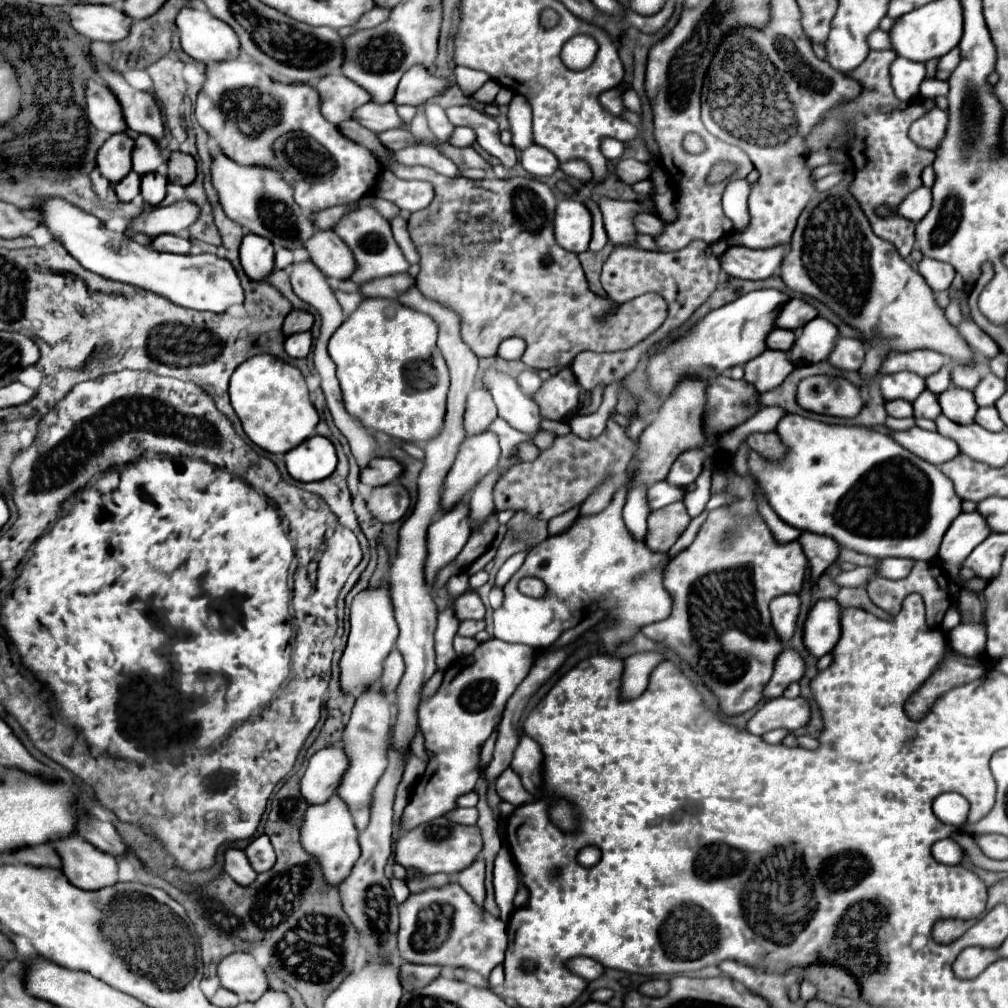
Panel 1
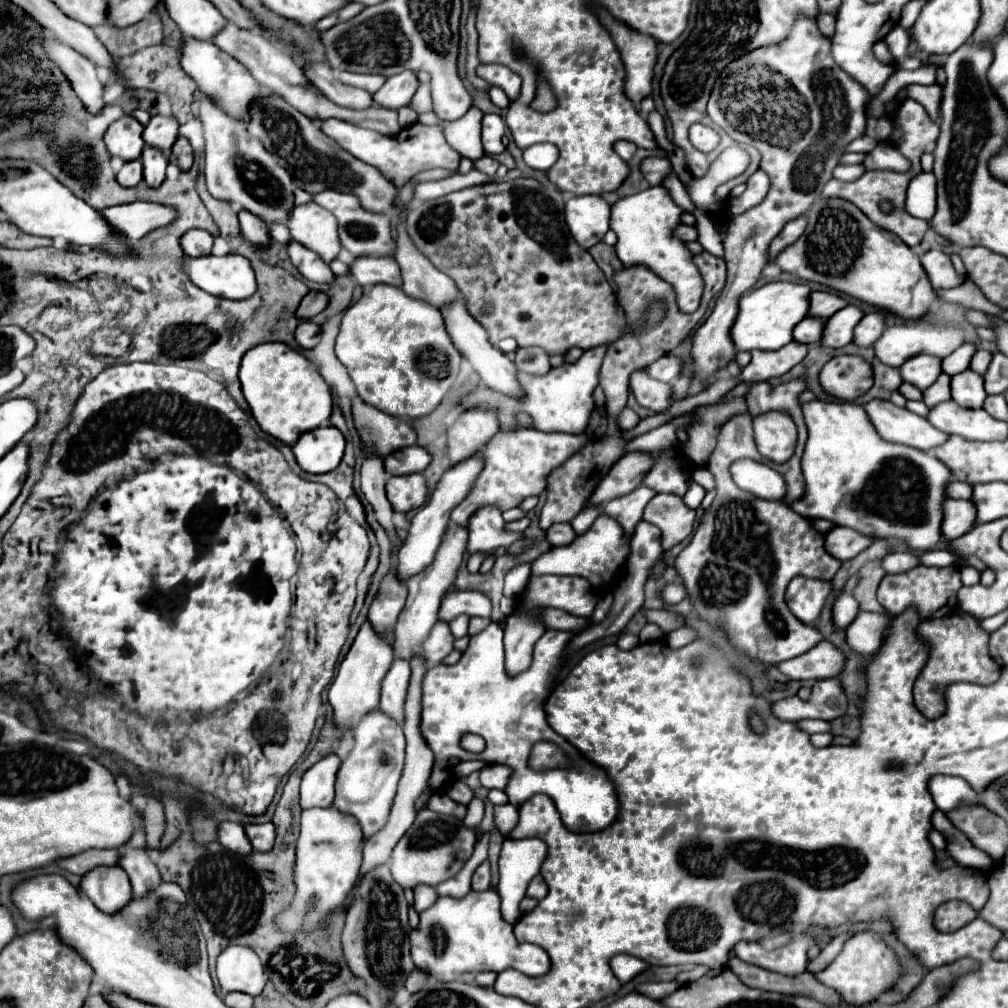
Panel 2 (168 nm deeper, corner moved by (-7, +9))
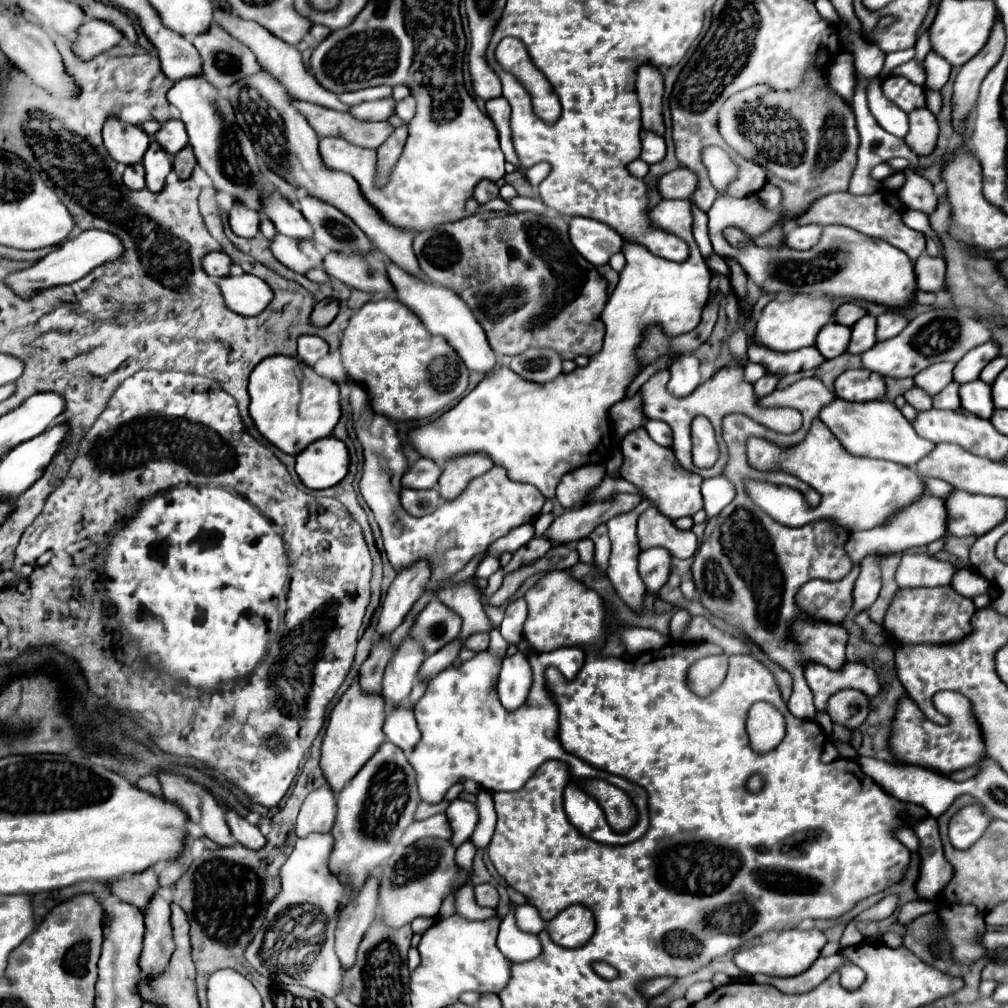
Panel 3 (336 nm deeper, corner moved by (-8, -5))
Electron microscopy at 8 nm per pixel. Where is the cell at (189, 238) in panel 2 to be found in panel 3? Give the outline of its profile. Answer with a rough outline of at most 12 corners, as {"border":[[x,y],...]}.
{"border":[[224,252],[206,254],[208,276],[230,276],[232,260]]}

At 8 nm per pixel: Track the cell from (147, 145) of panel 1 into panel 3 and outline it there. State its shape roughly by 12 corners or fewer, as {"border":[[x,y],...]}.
{"border":[[168,120],[154,140],[174,156],[188,144],[180,120]]}

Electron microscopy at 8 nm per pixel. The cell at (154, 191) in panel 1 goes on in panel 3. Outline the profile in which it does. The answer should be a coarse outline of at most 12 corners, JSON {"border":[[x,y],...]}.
{"border":[[156,142],[144,154],[146,188],[160,192],[172,162]]}

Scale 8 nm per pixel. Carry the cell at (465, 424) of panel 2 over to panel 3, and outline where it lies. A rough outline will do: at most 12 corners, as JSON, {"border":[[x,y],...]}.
{"border":[[484,454],[444,464],[440,496],[458,498],[470,480],[492,468]]}

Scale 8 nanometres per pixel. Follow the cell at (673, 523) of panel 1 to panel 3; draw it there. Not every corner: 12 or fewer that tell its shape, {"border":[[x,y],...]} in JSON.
{"border":[[650,506],[638,518],[640,550],[690,558],[698,542]]}

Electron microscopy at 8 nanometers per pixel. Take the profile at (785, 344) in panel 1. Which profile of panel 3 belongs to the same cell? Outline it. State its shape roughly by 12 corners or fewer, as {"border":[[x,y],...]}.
{"border":[[826,324],[816,338],[824,358],[846,352],[850,328]]}

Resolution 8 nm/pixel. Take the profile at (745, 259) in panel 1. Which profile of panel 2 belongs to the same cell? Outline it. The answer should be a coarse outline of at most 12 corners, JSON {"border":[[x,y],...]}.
{"border":[[799,216],[775,236],[767,250],[773,262],[805,232],[807,216]]}

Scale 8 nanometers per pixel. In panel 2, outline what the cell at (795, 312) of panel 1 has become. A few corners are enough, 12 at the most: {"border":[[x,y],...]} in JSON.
{"border":[[811,292],[809,316],[829,318],[847,306],[841,296]]}

